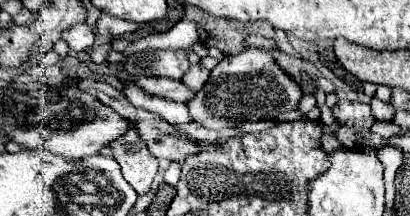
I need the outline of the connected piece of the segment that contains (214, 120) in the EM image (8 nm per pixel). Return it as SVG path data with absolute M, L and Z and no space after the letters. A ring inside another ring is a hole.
M248 48L236 56L226 56L220 60L210 72L204 88L196 92L186 106L194 122L210 130L224 130L258 120L294 120L300 114L300 98L300 86L296 86L292 78L288 78L276 62L272 62L272 56L266 50Z

